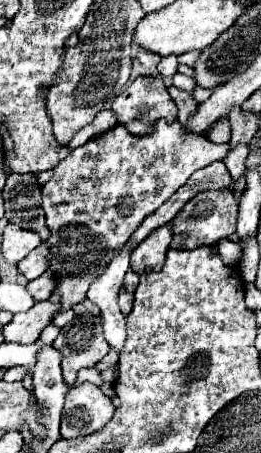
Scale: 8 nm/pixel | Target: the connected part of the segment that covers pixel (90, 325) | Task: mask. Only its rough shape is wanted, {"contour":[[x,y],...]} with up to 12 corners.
{"contour":[[77,315],[53,341],[67,385],[109,353],[99,321]]}

